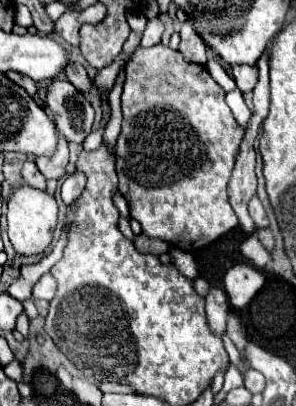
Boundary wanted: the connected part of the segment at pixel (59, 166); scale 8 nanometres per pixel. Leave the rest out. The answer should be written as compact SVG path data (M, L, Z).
M59 135L59 143L57 149L51 157L47 155L39 155L35 157L35 163L39 167L39 171L47 177L47 179L61 179L65 175L65 167L69 161L69 149L67 149L67 141L63 135Z

